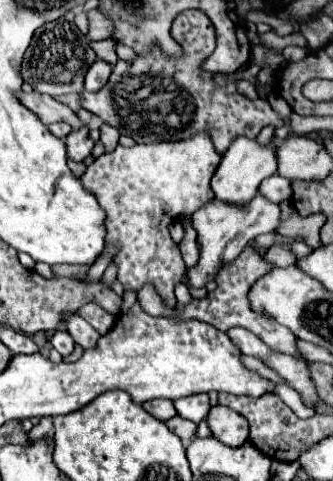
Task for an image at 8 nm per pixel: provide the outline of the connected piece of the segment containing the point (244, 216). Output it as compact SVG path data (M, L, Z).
M257 194L243 210L239 210L237 206L229 206L221 200L213 200L213 202L207 202L207 206L203 206L201 210L197 210L191 218L193 218L193 228L197 232L199 260L195 266L187 270L187 286L205 288L209 280L215 280L219 268L225 266L227 262L233 262L255 236L269 234L279 228L281 210L277 204Z

